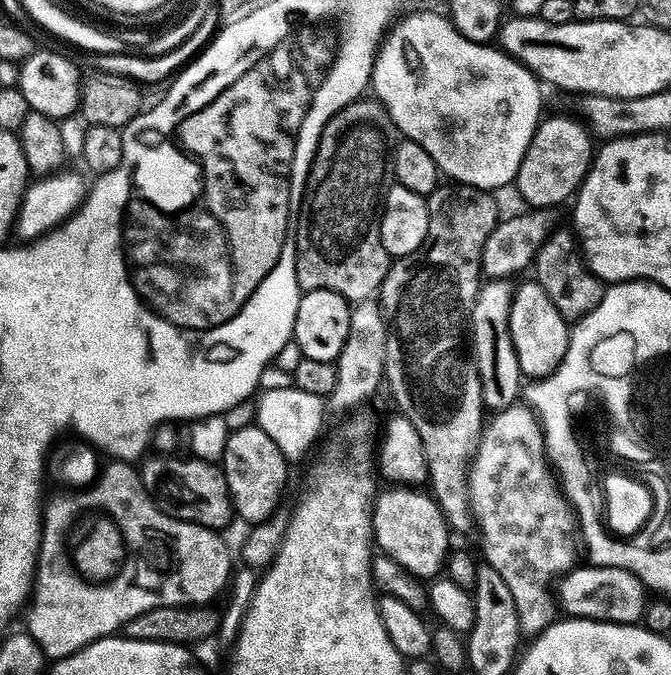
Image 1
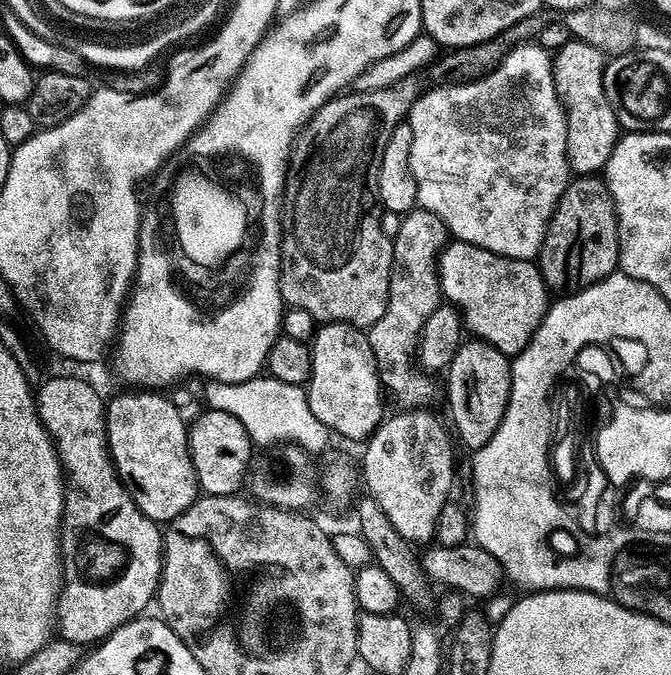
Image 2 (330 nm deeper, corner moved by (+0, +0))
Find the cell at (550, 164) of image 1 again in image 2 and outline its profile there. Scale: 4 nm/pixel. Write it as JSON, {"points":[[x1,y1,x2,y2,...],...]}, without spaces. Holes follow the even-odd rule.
{"points":[[570,39,566,46,552,56,552,73,554,74,554,86,560,99,560,105,564,108,566,120,566,154,568,166,576,174,596,174,608,164,610,154,614,150,617,140,622,135,620,123,616,120,614,110,606,98,604,88,582,88,582,78,576,78,576,39]]}

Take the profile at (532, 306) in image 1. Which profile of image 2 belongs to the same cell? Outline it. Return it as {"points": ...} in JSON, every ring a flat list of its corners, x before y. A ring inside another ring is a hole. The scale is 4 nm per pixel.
{"points":[[453,239,440,254,438,271,443,299,449,305,458,306,463,327,475,339,485,340,506,357,514,358,532,341,538,326,544,321,544,315,548,313,550,293,544,286,539,267,531,260,506,258,485,248]]}

